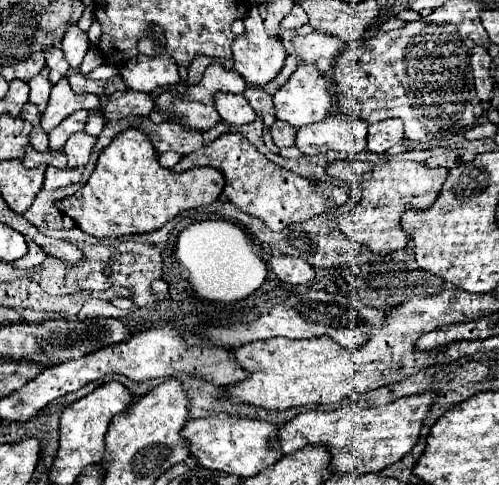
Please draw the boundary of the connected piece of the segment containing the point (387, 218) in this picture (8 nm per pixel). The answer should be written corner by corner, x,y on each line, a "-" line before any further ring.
338,160
334,164
328,164
326,174
334,182
344,184
344,188
350,194
350,206
340,208
340,230
350,240
372,248
372,252
388,254
394,250
402,250
408,238
400,226
400,212
408,206
428,208
436,200
446,180
446,172
446,168
428,168
426,164
410,160

